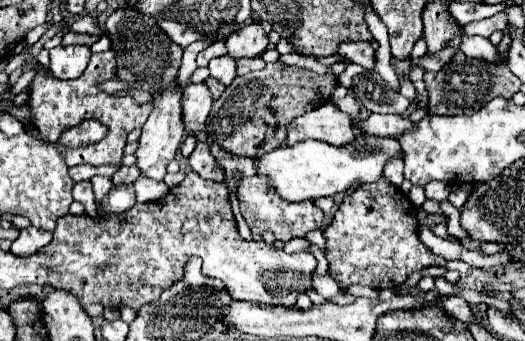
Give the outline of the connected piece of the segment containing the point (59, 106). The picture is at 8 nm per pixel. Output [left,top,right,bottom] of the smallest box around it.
[28,51,152,167]

